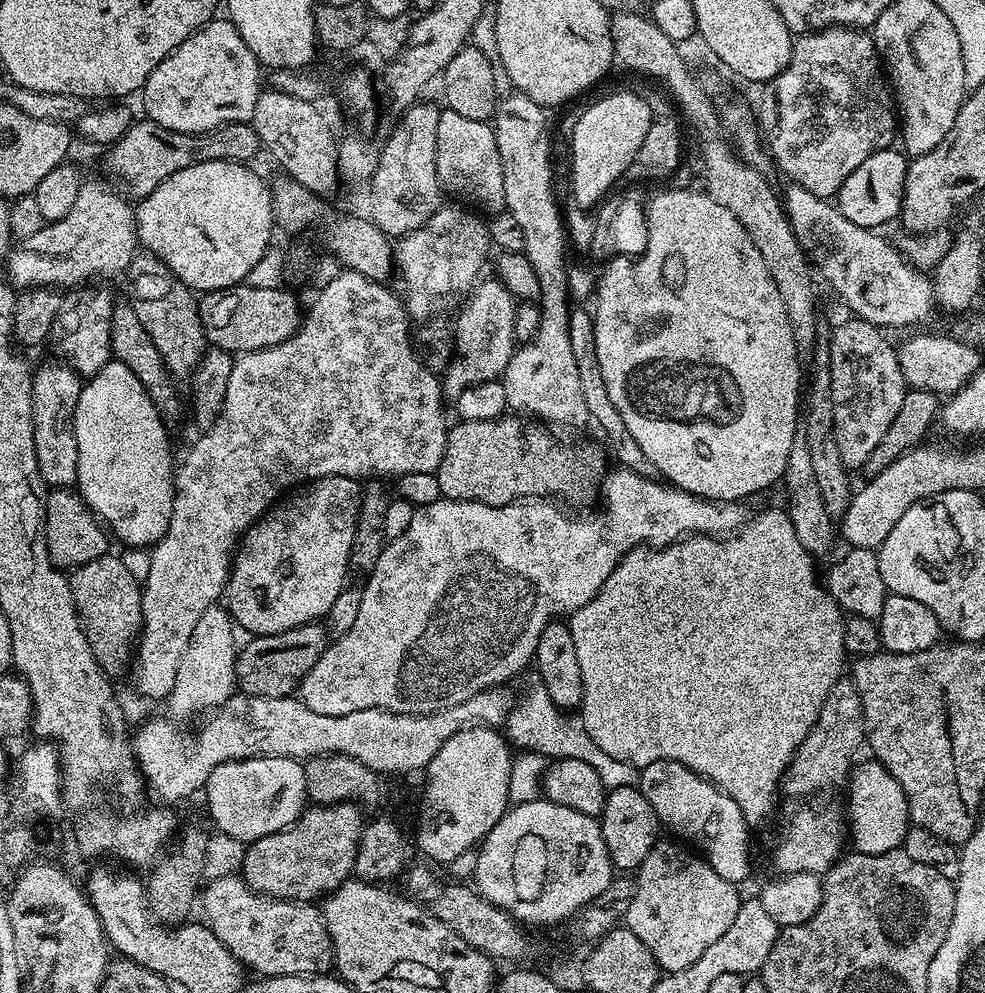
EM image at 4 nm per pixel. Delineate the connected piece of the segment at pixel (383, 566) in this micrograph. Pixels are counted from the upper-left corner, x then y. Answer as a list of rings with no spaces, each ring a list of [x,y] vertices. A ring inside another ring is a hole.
[[[617,467],[615,470],[609,471],[604,477],[604,483],[602,485],[602,497],[604,496],[604,505],[601,506],[600,512],[584,512],[581,516],[576,516],[571,520],[566,513],[563,512],[565,509],[561,507],[559,503],[553,502],[548,498],[524,498],[519,502],[513,502],[511,504],[483,504],[477,500],[445,500],[443,498],[435,500],[432,504],[421,504],[415,509],[413,518],[410,520],[409,526],[406,527],[406,532],[393,540],[387,541],[382,550],[382,554],[378,558],[378,562],[374,566],[374,570],[367,573],[366,580],[368,585],[363,585],[362,588],[362,606],[358,606],[358,619],[355,620],[354,626],[350,626],[350,630],[346,630],[346,634],[335,637],[325,647],[323,654],[318,658],[318,662],[313,666],[312,669],[304,676],[304,681],[301,682],[298,689],[299,699],[303,700],[304,705],[310,710],[314,710],[314,714],[330,714],[331,716],[337,716],[338,714],[354,714],[354,710],[370,710],[371,708],[381,708],[387,712],[401,712],[402,714],[410,714],[411,716],[426,716],[429,712],[440,712],[444,708],[453,708],[456,704],[466,702],[471,696],[477,696],[479,692],[484,692],[488,688],[495,688],[497,686],[507,685],[507,680],[511,676],[516,676],[524,667],[533,663],[533,656],[535,654],[536,639],[540,636],[542,625],[546,625],[555,621],[557,618],[568,618],[571,617],[572,613],[577,608],[586,606],[586,602],[590,598],[594,598],[594,594],[602,587],[606,582],[606,578],[610,578],[610,574],[618,566],[618,562],[622,559],[631,548],[639,548],[641,546],[663,546],[666,544],[672,544],[676,540],[682,540],[686,536],[693,534],[699,534],[701,536],[714,536],[717,538],[723,537],[725,534],[731,534],[740,527],[741,524],[745,523],[746,515],[744,516],[744,504],[735,500],[726,500],[723,502],[717,502],[714,500],[706,500],[699,496],[691,496],[690,493],[682,491],[680,488],[675,486],[669,486],[667,483],[661,482],[660,480],[651,480],[650,478],[644,478],[638,474],[634,474],[629,468]],[[536,584],[540,584],[540,616],[536,613]]]

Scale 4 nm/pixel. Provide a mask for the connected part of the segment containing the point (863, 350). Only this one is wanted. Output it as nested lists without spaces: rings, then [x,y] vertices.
[[[847,318],[826,340],[829,354],[830,397],[833,399],[834,437],[844,467],[863,469],[874,446],[882,442],[894,414],[902,410],[906,391],[897,349],[877,325],[859,318]]]

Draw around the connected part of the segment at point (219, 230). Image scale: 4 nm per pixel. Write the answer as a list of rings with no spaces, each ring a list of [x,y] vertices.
[[[215,160],[214,162],[202,162],[194,166],[186,166],[186,170],[178,170],[178,174],[170,174],[165,180],[152,191],[149,196],[143,197],[135,205],[134,211],[136,214],[136,238],[141,245],[144,244],[151,255],[158,257],[163,264],[168,267],[168,271],[188,288],[191,288],[193,293],[201,294],[200,292],[212,292],[211,294],[219,294],[225,288],[235,288],[236,285],[247,281],[250,270],[258,264],[265,252],[269,251],[270,244],[268,239],[272,236],[272,228],[274,229],[274,217],[272,215],[272,193],[269,185],[264,184],[264,180],[256,172],[251,172],[249,165],[244,162],[234,160]]]

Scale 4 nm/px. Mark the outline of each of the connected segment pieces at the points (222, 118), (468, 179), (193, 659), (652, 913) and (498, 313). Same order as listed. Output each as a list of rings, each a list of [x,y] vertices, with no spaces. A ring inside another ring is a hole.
[[[213,18],[203,24],[197,32],[190,34],[182,46],[178,46],[146,78],[142,89],[144,96],[143,115],[158,126],[166,126],[166,130],[179,132],[214,132],[224,124],[247,124],[254,114],[254,106],[258,106],[258,98],[262,91],[260,85],[262,65],[256,55],[242,42],[242,34],[227,18]]]
[[[445,107],[438,118],[436,177],[447,195],[449,192],[452,196],[461,196],[465,205],[481,213],[505,211],[506,190],[502,182],[502,158],[498,154],[495,127],[482,120],[454,114],[454,110]]]
[[[213,606],[198,618],[194,634],[178,662],[178,674],[174,674],[174,686],[166,697],[166,705],[176,716],[196,716],[199,712],[211,713],[225,704],[237,691],[236,654],[238,637],[234,631],[232,615],[227,607]]]
[[[661,839],[657,842],[650,854],[646,854],[640,867],[635,869],[632,900],[626,913],[626,926],[634,934],[638,934],[638,938],[642,938],[665,973],[686,970],[691,963],[698,962],[698,958],[729,929],[738,915],[742,901],[742,895],[736,889],[739,887],[733,881],[721,878],[703,856],[689,850],[683,843],[668,840]]]
[[[481,279],[479,283],[471,289],[468,301],[464,304],[464,309],[460,312],[460,317],[456,320],[456,332],[454,328],[454,340],[456,336],[456,357],[448,364],[448,369],[442,372],[442,387],[445,397],[454,398],[462,394],[470,386],[474,386],[483,380],[500,380],[506,370],[507,363],[510,362],[512,353],[518,347],[516,331],[514,330],[514,318],[516,317],[517,297],[513,296],[511,290],[505,284],[501,284],[499,279]]]

